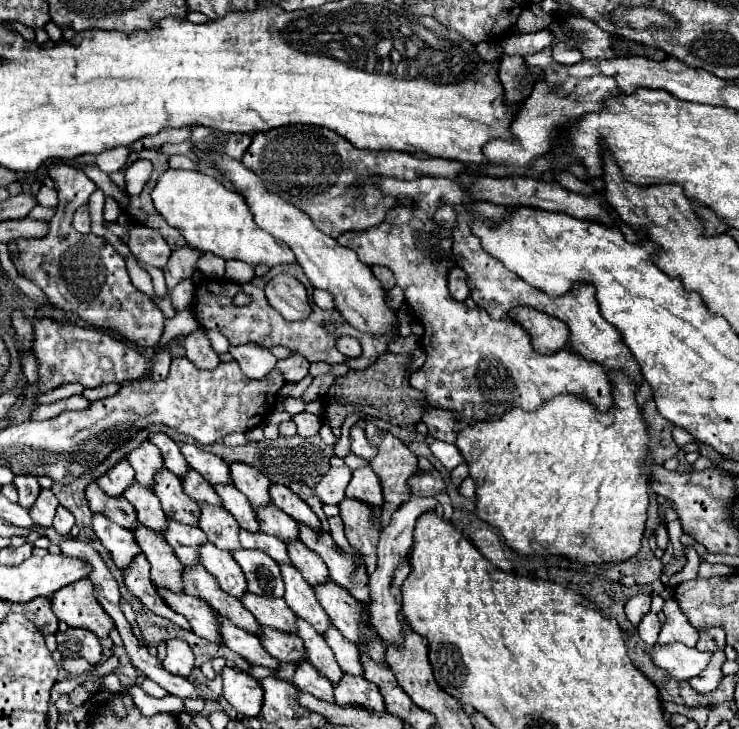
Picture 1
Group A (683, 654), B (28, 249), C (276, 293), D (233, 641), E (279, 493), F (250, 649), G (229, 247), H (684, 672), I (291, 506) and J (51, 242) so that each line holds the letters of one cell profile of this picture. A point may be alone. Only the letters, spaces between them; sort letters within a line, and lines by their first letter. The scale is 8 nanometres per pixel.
A H
B J
C
D F
E I
G

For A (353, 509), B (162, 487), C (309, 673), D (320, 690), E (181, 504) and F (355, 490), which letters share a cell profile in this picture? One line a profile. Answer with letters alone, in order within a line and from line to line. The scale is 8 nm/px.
A
B E
C D
F

